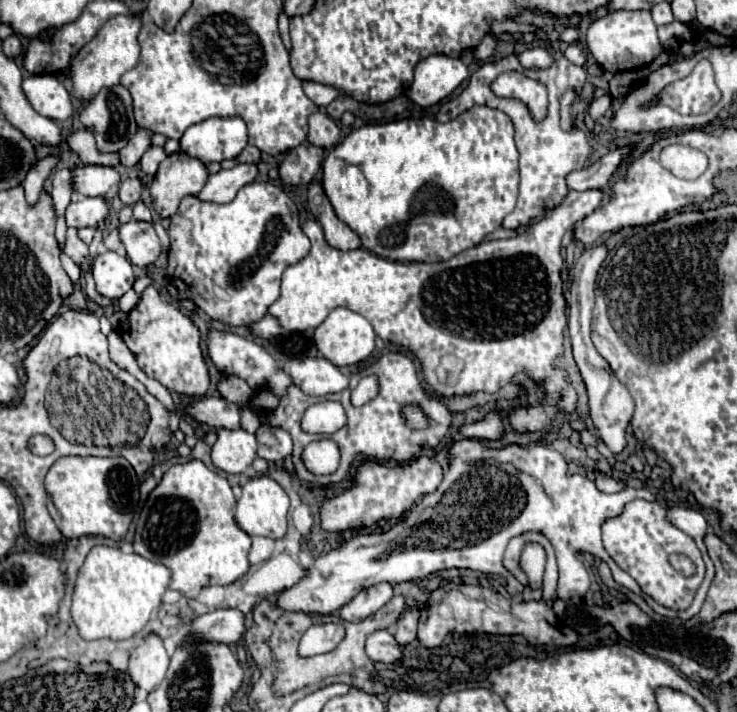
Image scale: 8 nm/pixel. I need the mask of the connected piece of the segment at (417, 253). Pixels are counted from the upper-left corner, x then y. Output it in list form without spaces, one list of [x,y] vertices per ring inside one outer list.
[[[473,106],[445,124],[433,118],[407,118],[353,130],[327,154],[321,184],[335,214],[359,234],[367,250],[397,262],[431,264],[473,248],[513,212],[519,192],[517,158],[511,118],[487,106]]]

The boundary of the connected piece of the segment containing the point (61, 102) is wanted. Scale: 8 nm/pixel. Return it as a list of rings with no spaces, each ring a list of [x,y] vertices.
[[[29,76],[23,80],[23,92],[41,116],[63,122],[73,114],[71,96],[55,76]]]

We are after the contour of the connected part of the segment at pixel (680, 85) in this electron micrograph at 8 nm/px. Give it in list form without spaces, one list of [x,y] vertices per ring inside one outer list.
[[[701,60],[689,76],[677,80],[671,86],[675,90],[675,98],[679,98],[679,112],[701,114],[707,110],[705,98],[715,98],[715,102],[721,100],[709,60]]]

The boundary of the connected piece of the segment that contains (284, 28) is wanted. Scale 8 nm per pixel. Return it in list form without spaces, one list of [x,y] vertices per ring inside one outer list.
[[[281,10],[281,14],[279,14],[279,34],[281,34],[281,38],[283,38],[283,44],[285,44],[285,48],[289,50],[289,46],[291,46],[291,42],[289,42],[289,16]]]

